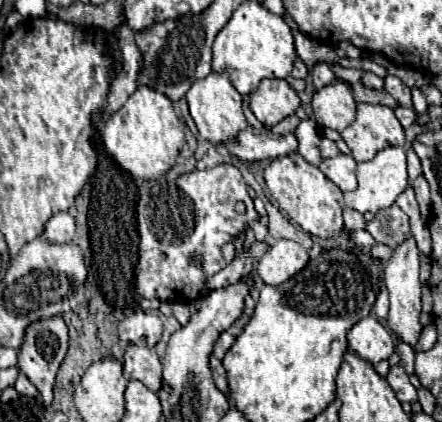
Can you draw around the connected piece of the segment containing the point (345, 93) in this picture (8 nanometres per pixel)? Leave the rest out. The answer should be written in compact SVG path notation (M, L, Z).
M336 79L316 91L312 97L312 113L322 127L336 131L346 129L356 119L356 99L350 83Z

